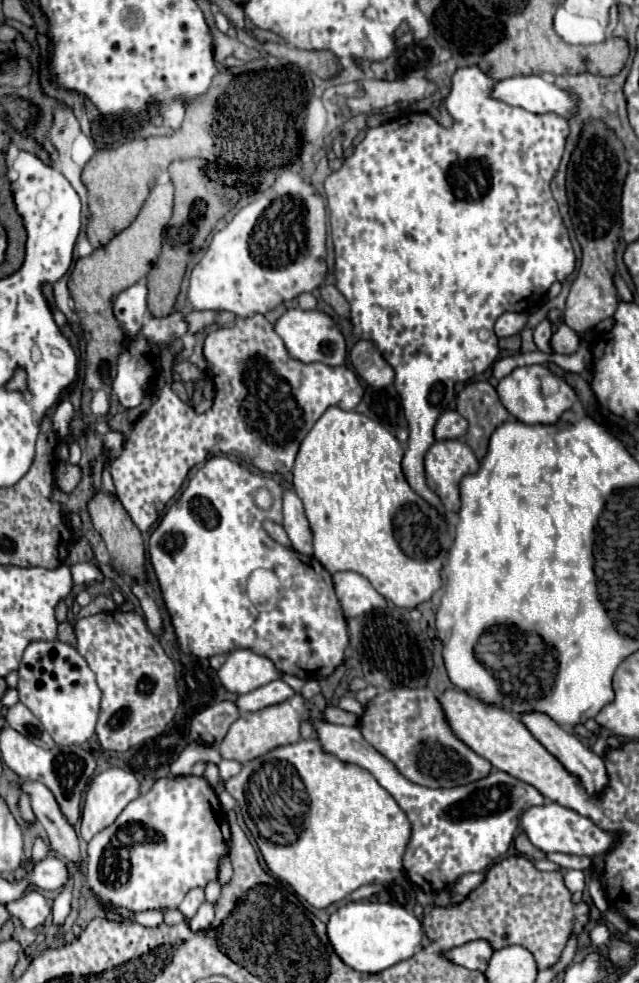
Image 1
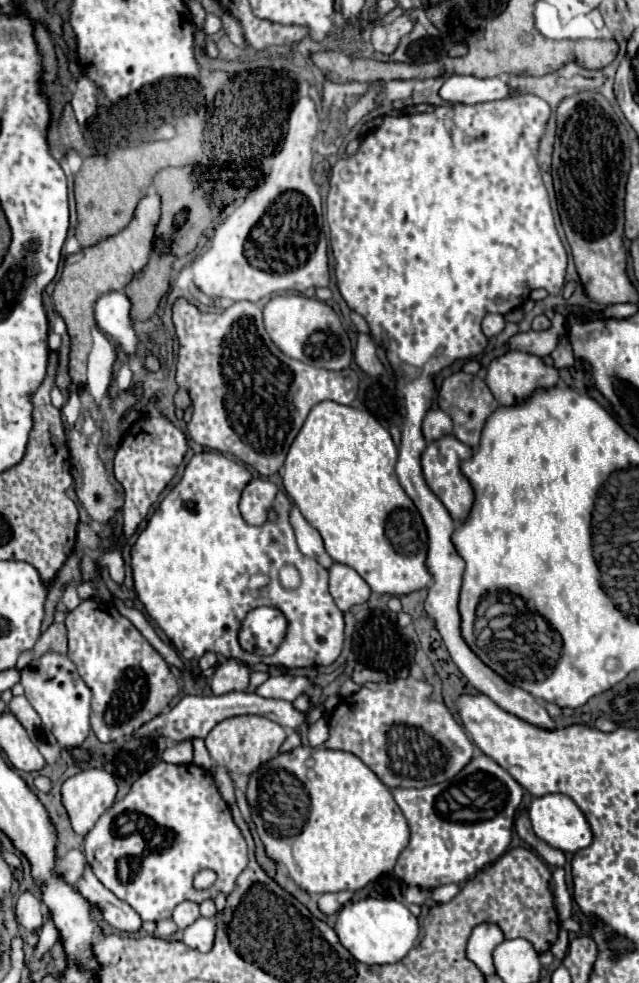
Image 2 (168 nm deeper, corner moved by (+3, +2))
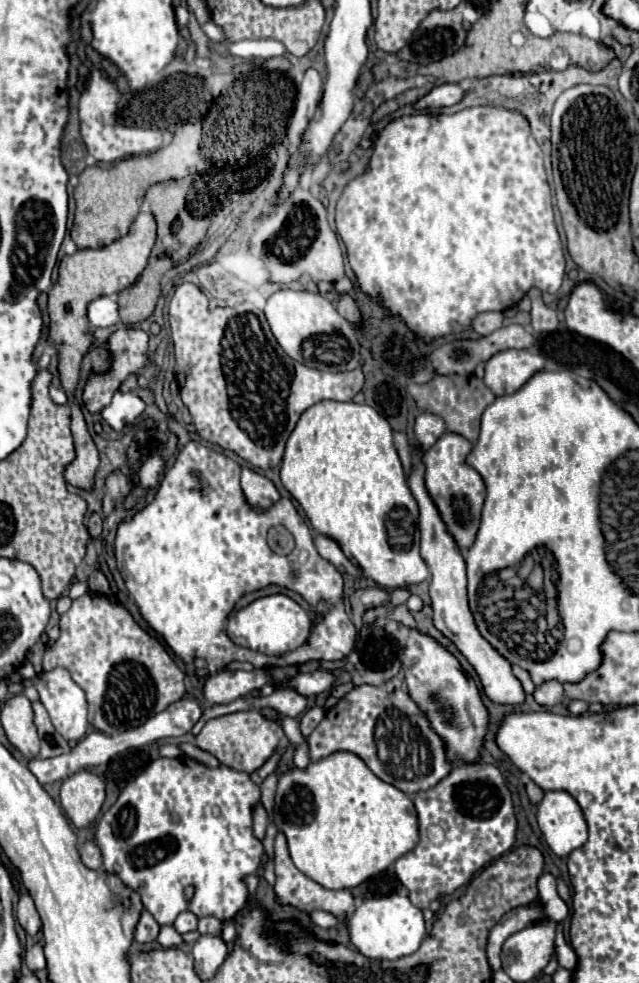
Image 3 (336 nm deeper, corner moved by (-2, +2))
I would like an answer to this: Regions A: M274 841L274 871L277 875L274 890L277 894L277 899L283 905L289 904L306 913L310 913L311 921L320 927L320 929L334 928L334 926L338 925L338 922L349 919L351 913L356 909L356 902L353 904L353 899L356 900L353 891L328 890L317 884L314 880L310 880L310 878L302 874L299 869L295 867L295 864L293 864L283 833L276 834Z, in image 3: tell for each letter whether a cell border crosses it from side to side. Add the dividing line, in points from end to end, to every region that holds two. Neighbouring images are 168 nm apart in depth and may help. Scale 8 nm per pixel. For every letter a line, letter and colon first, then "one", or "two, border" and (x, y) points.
A: two, border (310, 913), (314, 909), (330, 911), (339, 921)

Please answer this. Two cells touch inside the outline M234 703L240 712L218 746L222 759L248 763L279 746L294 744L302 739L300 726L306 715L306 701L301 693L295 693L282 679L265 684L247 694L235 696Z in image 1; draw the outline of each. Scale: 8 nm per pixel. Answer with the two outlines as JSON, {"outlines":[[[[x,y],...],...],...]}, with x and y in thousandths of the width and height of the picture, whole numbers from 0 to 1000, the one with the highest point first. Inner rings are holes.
{"outlines":[[[[437,691],[423,696],[415,696],[415,698],[401,700],[401,702],[387,704],[387,706],[368,708],[366,715],[376,727],[380,727],[427,718],[427,716],[438,716],[444,714],[444,712],[455,710],[460,706],[463,705],[457,700],[441,691]]],[[[463,705],[438,716],[376,727],[376,730],[362,737],[355,748],[341,759],[343,768],[347,772],[372,773],[374,776],[382,777],[416,767],[427,761],[468,755],[473,752],[469,739],[479,725],[477,710],[471,708],[471,705]]]]}

